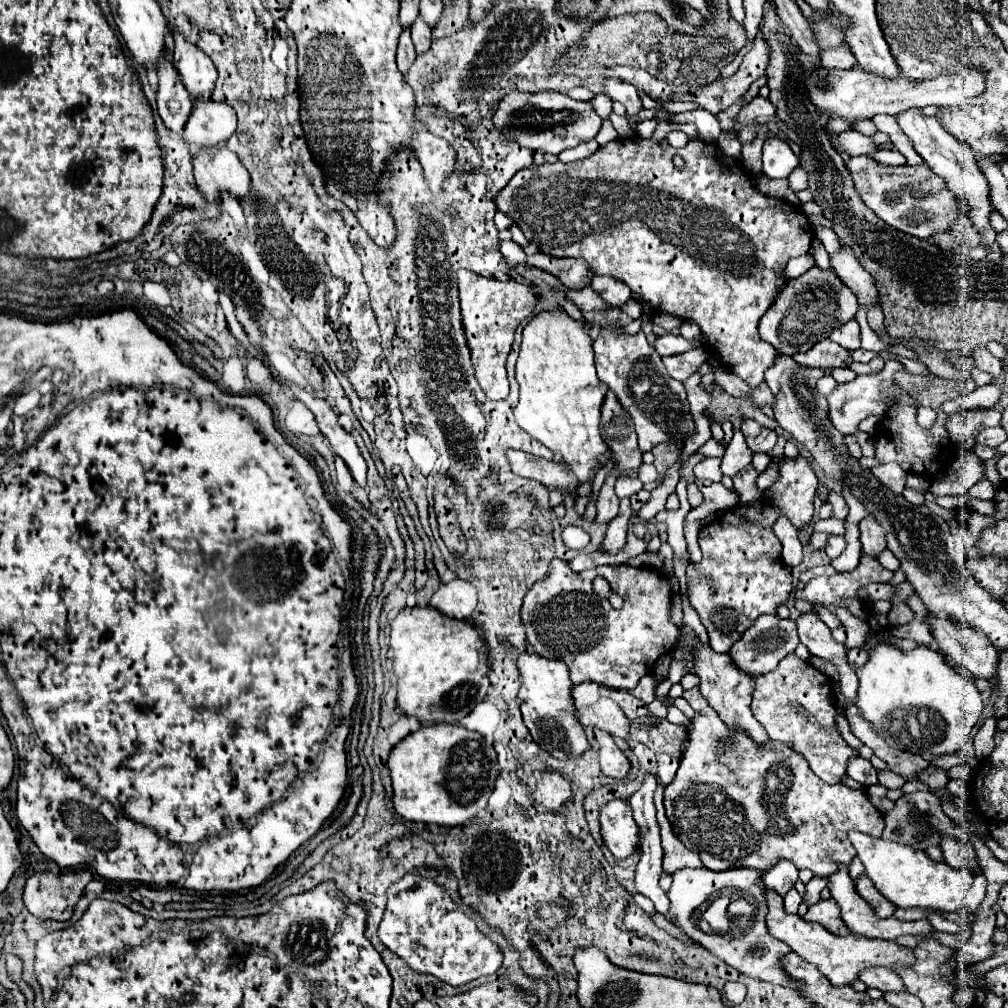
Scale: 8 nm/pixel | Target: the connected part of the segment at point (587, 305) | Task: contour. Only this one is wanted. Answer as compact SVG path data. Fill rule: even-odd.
M588 285L584 287L582 291L570 291L566 289L566 295L584 311L584 313L590 313L590 311L596 311L596 309L608 309L608 305L598 297L598 293Z

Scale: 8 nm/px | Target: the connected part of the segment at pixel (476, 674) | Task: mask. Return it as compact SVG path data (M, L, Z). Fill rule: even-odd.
M432 607L402 609L390 623L390 649L394 653L394 675L398 679L396 703L404 715L416 717L420 723L458 723L466 717L488 691L488 659L484 655L480 635L468 621L456 621L440 615Z

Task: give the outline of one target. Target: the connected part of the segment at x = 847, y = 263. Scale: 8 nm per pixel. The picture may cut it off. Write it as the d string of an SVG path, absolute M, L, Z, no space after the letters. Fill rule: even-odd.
M840 247L840 251L830 259L830 263L836 269L838 277L858 295L860 303L868 307L878 297L874 279L870 277L870 273L862 269L862 265L856 261L850 247Z

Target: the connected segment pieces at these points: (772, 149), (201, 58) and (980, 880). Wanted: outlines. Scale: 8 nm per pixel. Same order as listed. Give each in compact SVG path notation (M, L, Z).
M772 139L764 143L764 153L762 153L762 173L770 179L786 179L796 167L798 167L798 157L790 149L788 143L780 139Z
M174 31L174 67L192 97L208 97L216 85L216 67L208 55L204 55L196 45L188 43L180 33Z
M974 875L974 883L972 883L970 891L966 893L966 897L964 897L964 905L958 911L967 909L971 912L976 912L976 907L982 903L982 899L986 895L986 885L988 885L988 881L986 881L984 875Z

